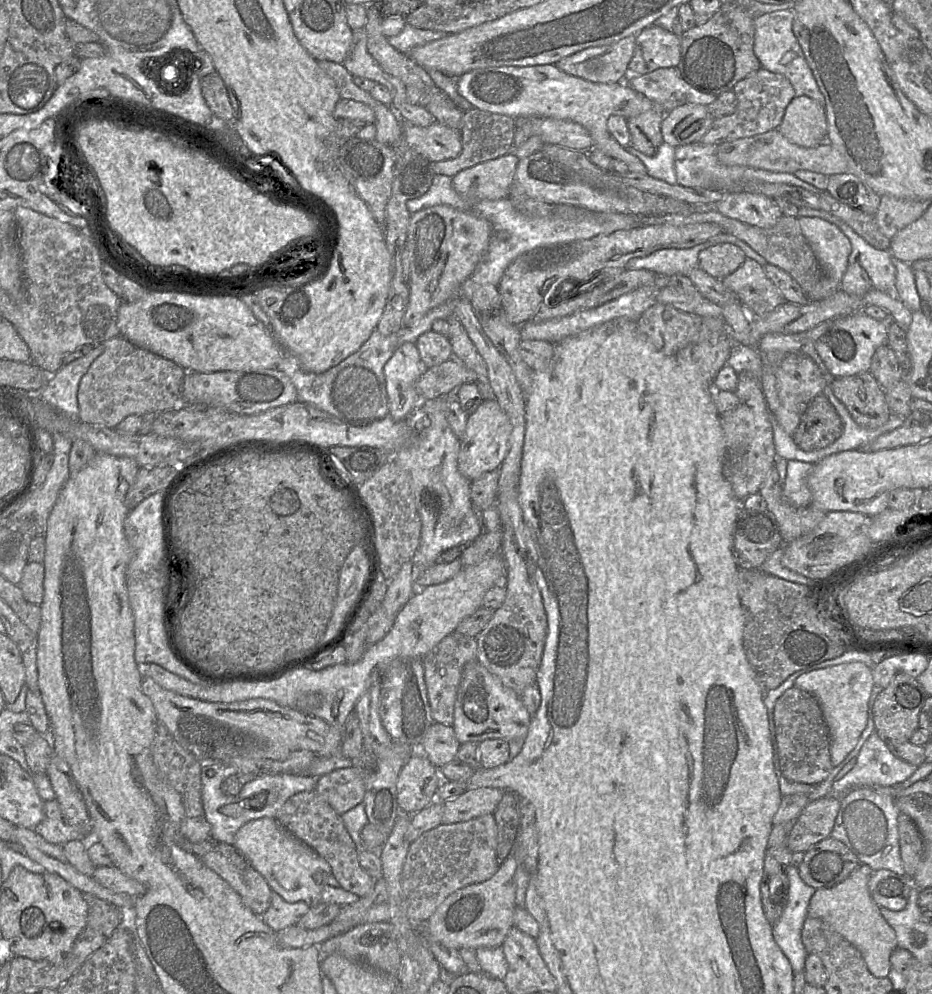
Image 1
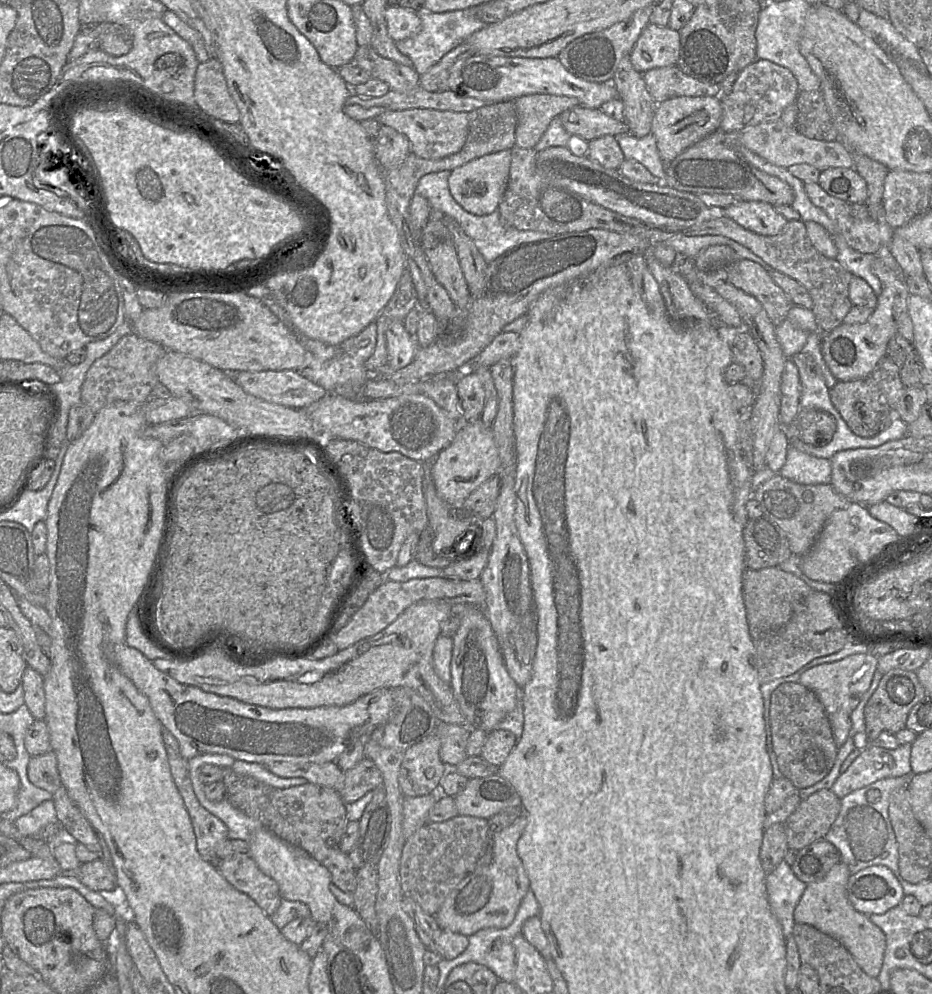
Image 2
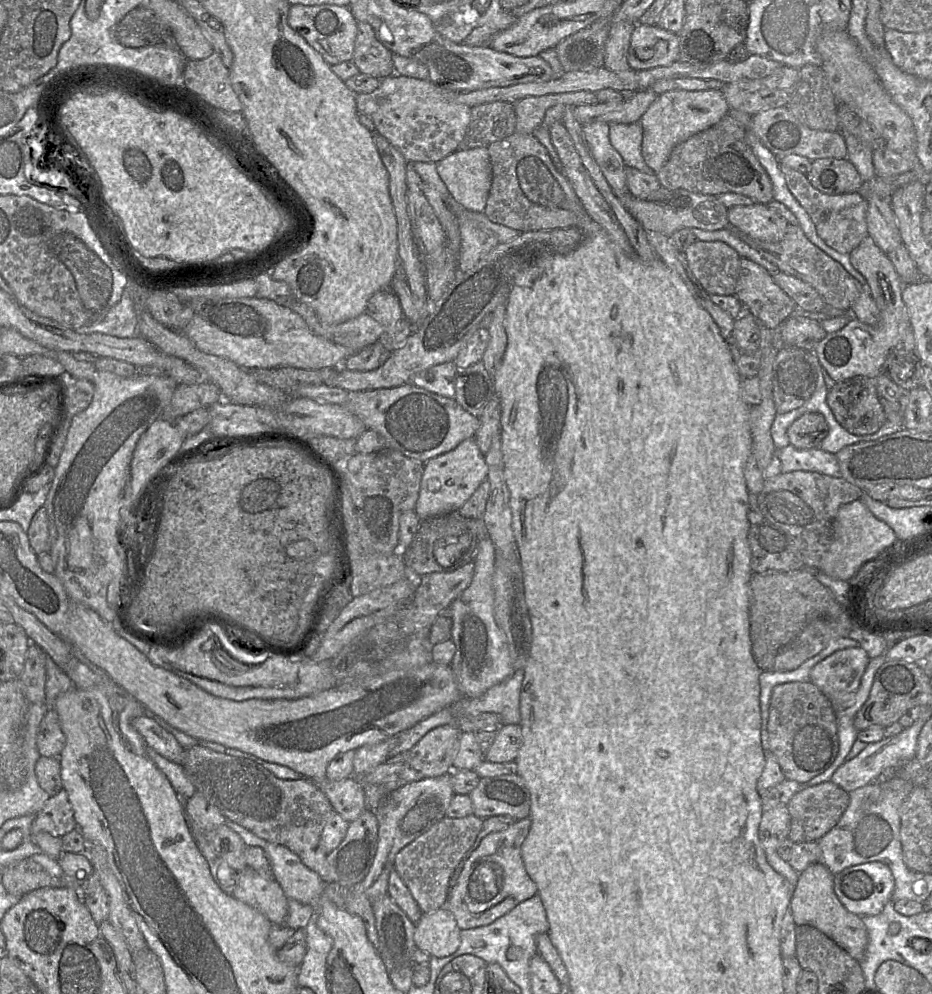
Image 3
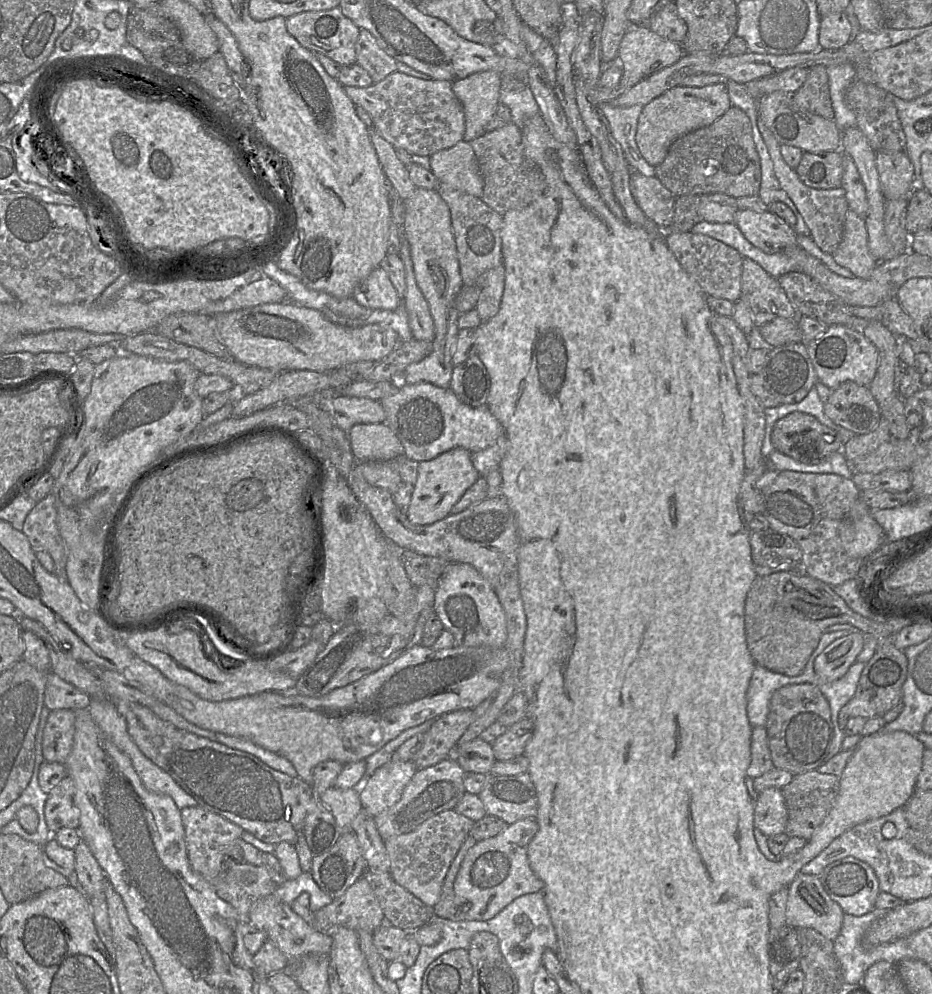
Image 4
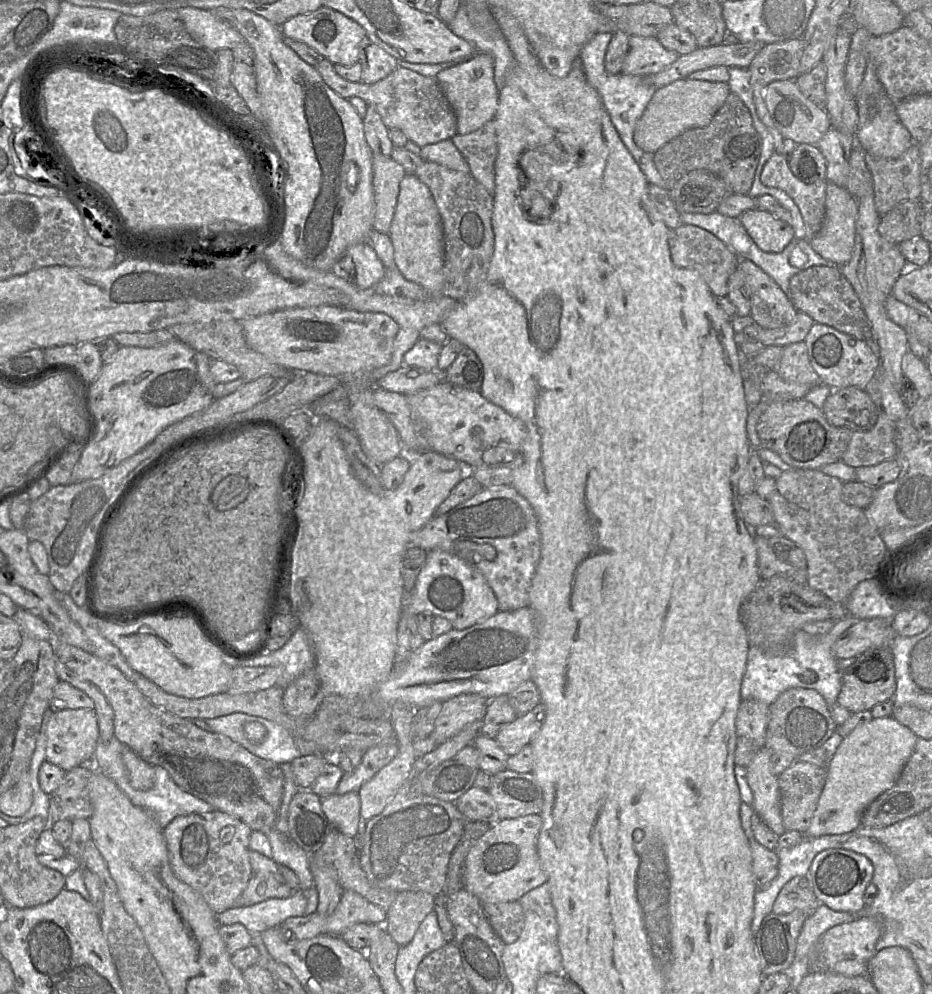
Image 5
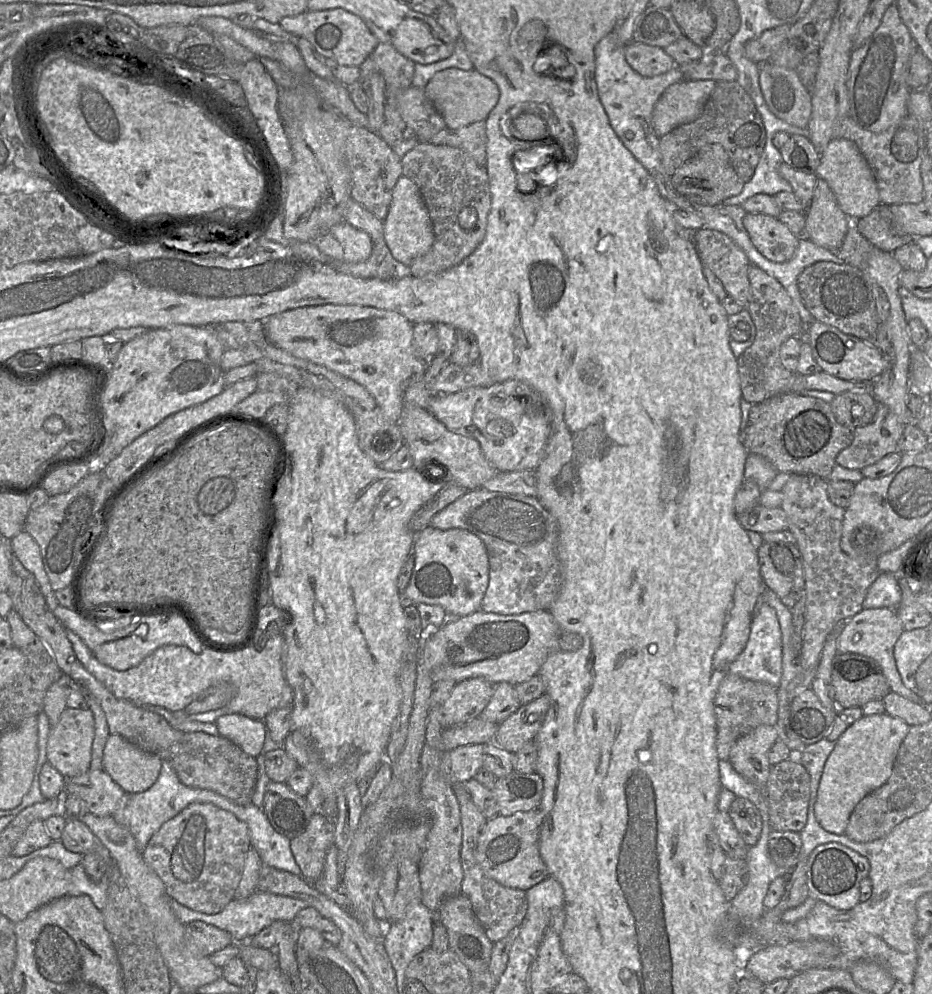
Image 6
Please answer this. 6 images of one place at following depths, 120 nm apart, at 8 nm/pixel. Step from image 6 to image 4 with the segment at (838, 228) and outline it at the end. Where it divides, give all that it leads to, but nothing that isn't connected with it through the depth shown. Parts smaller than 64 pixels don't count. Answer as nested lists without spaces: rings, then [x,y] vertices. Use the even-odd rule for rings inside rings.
[[[851,209],[846,213],[842,240],[831,255],[838,265],[859,278],[869,278],[878,265],[869,252],[864,219]]]

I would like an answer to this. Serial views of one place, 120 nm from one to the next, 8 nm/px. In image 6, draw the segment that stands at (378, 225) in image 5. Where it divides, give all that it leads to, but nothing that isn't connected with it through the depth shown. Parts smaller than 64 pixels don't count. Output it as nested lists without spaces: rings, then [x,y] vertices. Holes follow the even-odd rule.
[[[355,125],[346,141],[345,157],[352,180],[351,198],[384,221],[389,211],[393,188],[402,176],[401,158],[378,133]]]

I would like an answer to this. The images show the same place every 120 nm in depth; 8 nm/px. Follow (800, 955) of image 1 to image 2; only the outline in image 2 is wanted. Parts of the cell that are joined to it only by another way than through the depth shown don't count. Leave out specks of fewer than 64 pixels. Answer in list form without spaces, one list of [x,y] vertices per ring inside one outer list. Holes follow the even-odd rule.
[[[785,861],[779,863],[776,868],[766,876],[767,898],[770,909],[782,927],[785,941],[786,937],[793,936],[793,928],[795,924],[793,913],[806,889],[806,886],[807,884],[795,876],[791,866],[789,866]]]

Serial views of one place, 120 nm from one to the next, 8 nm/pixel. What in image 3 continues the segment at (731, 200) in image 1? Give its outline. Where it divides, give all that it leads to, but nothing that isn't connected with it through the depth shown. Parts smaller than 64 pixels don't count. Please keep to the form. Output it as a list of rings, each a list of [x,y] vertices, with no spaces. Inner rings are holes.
[[[765,204],[735,206],[728,209],[728,220],[748,236],[765,242],[780,241],[789,223]]]

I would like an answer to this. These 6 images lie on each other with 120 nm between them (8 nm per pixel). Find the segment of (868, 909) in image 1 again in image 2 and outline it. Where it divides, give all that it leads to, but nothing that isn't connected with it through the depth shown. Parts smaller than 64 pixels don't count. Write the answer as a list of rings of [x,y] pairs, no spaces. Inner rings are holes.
[[[841,862],[833,866],[821,881],[807,884],[795,907],[794,922],[811,925],[838,940],[867,975],[877,978],[883,964],[886,937],[867,915],[857,911],[848,900],[846,889],[851,875],[847,864]]]

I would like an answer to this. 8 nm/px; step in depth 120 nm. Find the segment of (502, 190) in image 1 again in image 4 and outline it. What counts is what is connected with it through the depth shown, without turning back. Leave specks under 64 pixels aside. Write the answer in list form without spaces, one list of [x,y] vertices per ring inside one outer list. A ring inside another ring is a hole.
[[[462,140],[431,155],[430,170],[441,184],[482,198],[484,181],[470,142]]]

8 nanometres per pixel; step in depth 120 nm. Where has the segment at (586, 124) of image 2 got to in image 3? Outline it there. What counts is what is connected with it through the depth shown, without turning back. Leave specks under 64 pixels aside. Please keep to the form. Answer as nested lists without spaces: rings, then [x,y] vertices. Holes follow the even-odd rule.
[[[643,89],[625,96],[623,101],[582,104],[573,107],[575,118],[584,125],[592,121],[630,124],[640,121],[645,111],[659,95]]]

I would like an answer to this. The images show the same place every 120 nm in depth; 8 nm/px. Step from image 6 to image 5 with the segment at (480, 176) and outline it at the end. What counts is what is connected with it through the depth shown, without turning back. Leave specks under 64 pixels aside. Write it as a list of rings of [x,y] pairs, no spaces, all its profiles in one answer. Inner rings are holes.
[[[423,161],[414,175],[429,188],[439,210],[444,238],[442,293],[461,301],[474,294],[485,281],[494,252],[493,196],[471,173],[451,170]]]

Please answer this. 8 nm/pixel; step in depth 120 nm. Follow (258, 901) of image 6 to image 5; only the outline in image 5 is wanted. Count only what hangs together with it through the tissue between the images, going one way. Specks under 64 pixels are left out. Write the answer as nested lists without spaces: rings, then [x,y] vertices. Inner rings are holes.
[[[312,886],[305,896],[301,890],[296,890],[287,898],[270,898],[247,907],[231,907],[217,914],[217,920],[220,925],[239,923],[252,935],[260,934],[281,925],[287,918],[313,913],[318,901],[318,891]]]

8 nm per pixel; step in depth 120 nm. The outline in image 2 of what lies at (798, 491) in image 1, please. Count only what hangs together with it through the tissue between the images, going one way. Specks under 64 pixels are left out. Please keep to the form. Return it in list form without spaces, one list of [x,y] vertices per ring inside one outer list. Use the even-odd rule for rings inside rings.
[[[789,447],[779,474],[793,482],[812,485],[830,483],[831,472],[831,459],[818,458]]]

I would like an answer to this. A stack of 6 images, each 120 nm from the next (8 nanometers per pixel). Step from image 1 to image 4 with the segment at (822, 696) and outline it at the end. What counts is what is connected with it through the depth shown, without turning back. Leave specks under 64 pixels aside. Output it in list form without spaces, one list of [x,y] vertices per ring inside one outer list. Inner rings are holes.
[[[852,632],[833,641],[814,662],[814,670],[822,682],[830,683],[843,677],[862,651],[865,636]]]

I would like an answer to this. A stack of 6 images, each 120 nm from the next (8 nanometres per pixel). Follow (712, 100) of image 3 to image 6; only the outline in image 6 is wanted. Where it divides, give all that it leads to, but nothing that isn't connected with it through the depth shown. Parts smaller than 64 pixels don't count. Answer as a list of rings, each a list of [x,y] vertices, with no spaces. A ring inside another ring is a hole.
[[[682,80],[669,86],[652,111],[654,133],[661,138],[676,127],[696,120],[715,85],[714,80]]]

